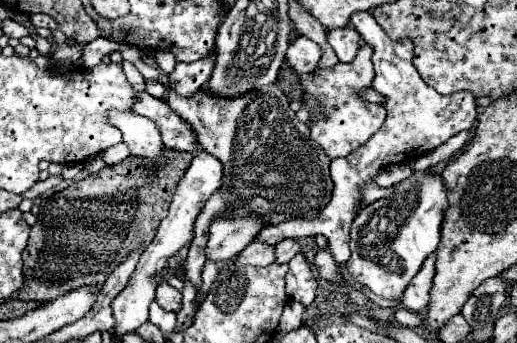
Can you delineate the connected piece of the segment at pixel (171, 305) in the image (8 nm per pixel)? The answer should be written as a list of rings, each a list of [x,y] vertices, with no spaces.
[[[160,283],[156,287],[156,303],[166,311],[180,311],[182,307],[182,293],[168,283]]]

